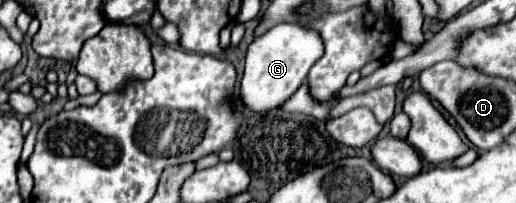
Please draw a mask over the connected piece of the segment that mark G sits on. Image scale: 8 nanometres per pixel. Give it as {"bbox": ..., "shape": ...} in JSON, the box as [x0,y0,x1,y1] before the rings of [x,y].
{"bbox":[239,24,323,112],"shape":[[[279,24],[255,38],[247,50],[245,74],[239,84],[239,100],[251,112],[267,112],[285,104],[307,78],[311,66],[323,56],[323,42],[315,32],[307,32],[297,24]]]}

